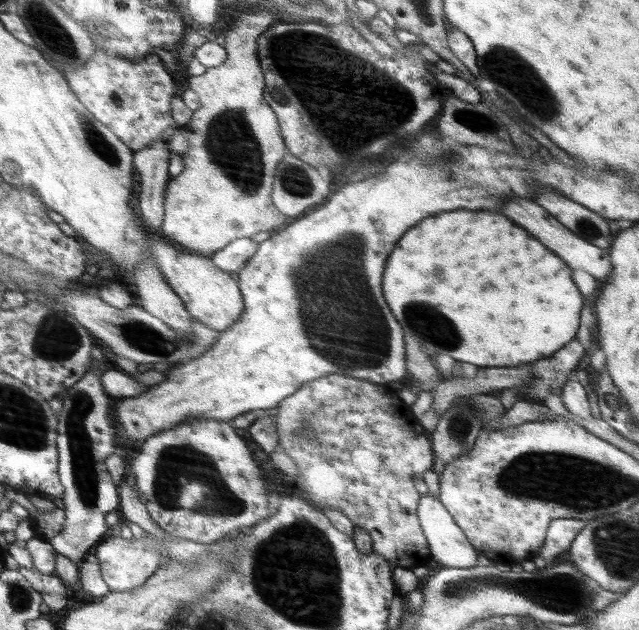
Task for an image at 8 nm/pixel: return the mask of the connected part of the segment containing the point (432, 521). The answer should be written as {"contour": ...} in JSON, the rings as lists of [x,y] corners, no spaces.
{"contour":[[[430,493],[421,495],[417,515],[419,525],[427,538],[431,556],[439,567],[472,568],[477,565],[479,554],[471,546],[463,530],[453,521],[452,515],[446,510],[439,498]]]}

